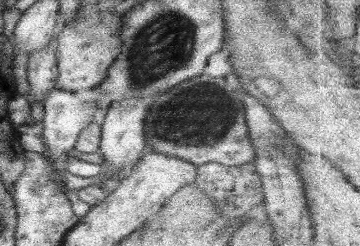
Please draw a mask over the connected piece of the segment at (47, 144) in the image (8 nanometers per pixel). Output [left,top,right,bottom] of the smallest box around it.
[41,88,100,219]

